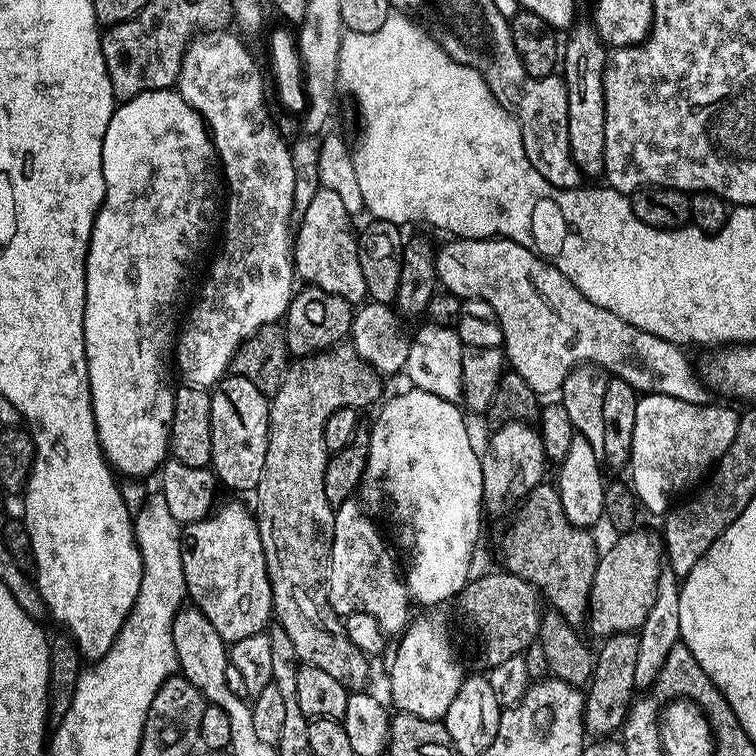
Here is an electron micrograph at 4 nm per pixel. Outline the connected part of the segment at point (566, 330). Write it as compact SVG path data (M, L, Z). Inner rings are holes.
M459 238L449 239L449 244L439 245L436 252L436 279L439 287L446 292L453 292L455 296L461 297L464 300L481 300L482 302L490 302L490 306L494 306L494 314L498 314L498 322L502 326L502 334L504 335L504 343L502 351L506 357L507 363L510 365L511 371L522 374L523 380L530 385L530 390L536 392L537 397L544 398L547 392L553 394L559 393L561 386L566 382L568 374L575 368L584 365L603 368L605 373L611 374L617 380L625 380L630 382L630 386L638 394L662 394L670 398L678 398L682 402L690 402L691 404L706 404L709 403L710 388L703 379L696 377L696 372L692 369L692 364L688 361L688 356L683 347L678 344L671 344L666 338L658 338L654 334L650 334L646 330L638 330L638 326L630 326L630 322L626 322L622 318L618 318L618 314L610 314L610 310L606 310L602 306L598 306L594 302L590 302L590 298L583 296L578 289L571 284L570 281L560 273L548 261L540 259L532 248L522 246L513 240L505 240L503 238L493 238L490 240L462 240Z

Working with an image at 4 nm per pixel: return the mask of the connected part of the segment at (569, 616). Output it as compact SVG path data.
M545 482L532 489L515 509L512 525L504 536L503 567L518 578L532 581L547 599L552 599L555 611L565 616L569 624L580 626L588 615L598 548L596 552L596 540L589 529L575 528L566 518L559 487L551 488L550 484Z

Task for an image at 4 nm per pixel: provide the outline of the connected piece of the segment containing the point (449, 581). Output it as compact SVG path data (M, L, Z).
M409 387L409 392L404 392L401 396L396 396L393 400L383 401L384 409L376 416L376 425L371 425L370 431L370 454L368 455L368 465L364 471L362 481L363 499L369 500L372 504L380 504L384 496L388 499L388 516L398 527L408 527L408 540L412 545L408 548L408 572L406 568L406 583L408 593L417 605L432 604L428 606L444 606L448 599L459 597L461 590L468 585L472 572L472 555L476 552L476 543L480 540L480 515L485 515L484 506L484 483L482 482L482 466L480 465L481 453L478 448L472 445L472 436L468 433L468 424L464 421L465 413L459 403L438 398L438 394L423 392L420 388Z

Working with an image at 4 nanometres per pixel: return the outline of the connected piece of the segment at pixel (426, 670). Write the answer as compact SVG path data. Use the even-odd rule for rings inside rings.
M432 610L429 616L424 616L421 620L413 619L403 633L400 645L396 648L396 657L392 660L392 673L388 676L388 688L392 691L392 700L401 712L409 712L418 718L427 720L443 721L454 701L454 696L458 694L466 677L466 671L462 665L456 661L456 652L452 649L452 636L448 633L448 616L444 610Z

